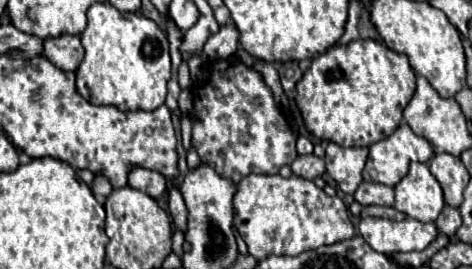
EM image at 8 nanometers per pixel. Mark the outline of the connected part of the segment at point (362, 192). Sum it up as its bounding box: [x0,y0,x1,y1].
[354,183,394,205]

